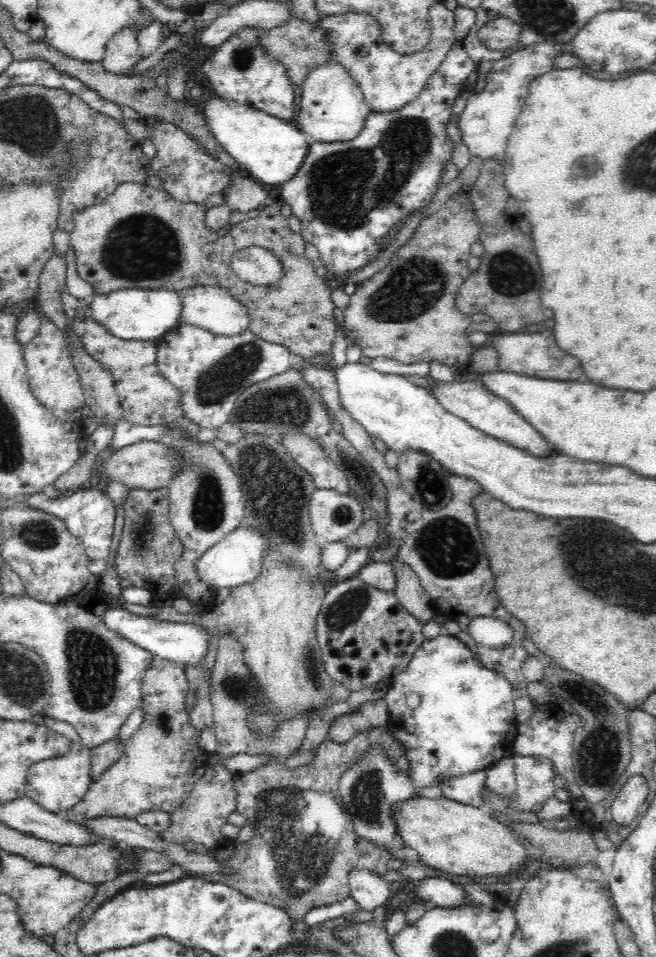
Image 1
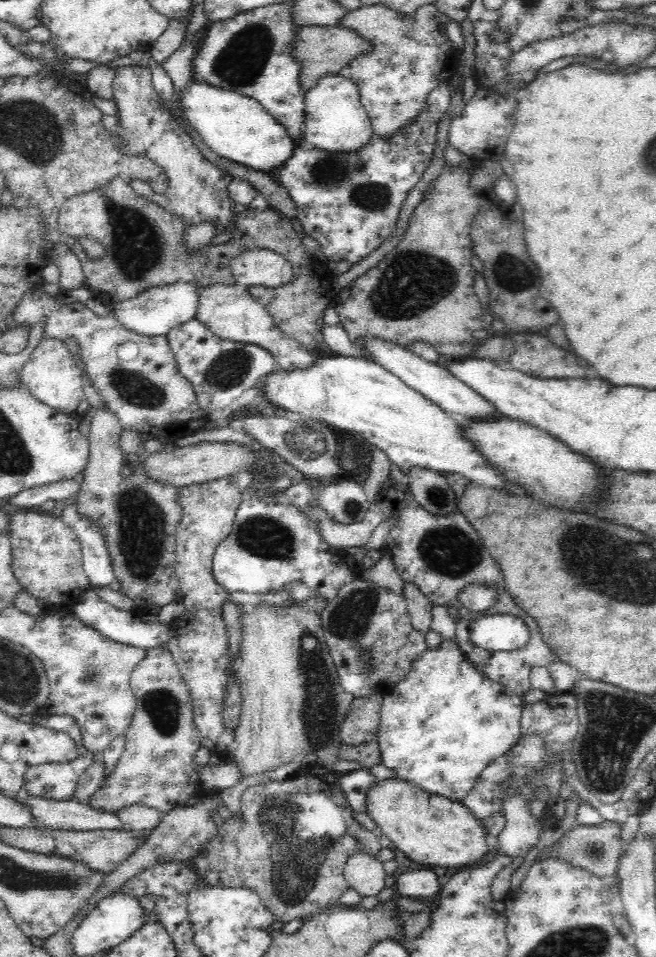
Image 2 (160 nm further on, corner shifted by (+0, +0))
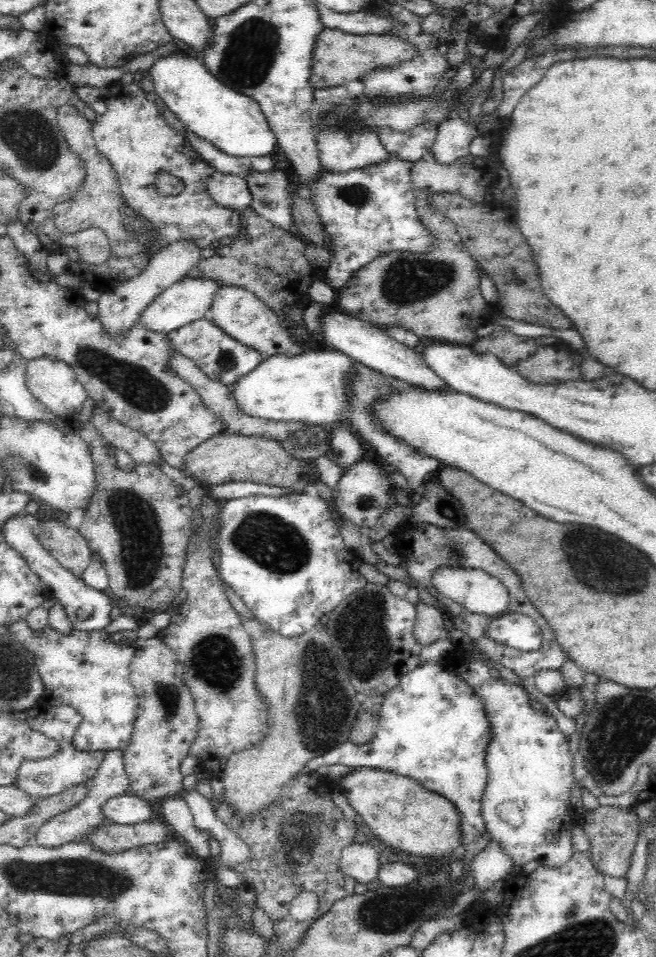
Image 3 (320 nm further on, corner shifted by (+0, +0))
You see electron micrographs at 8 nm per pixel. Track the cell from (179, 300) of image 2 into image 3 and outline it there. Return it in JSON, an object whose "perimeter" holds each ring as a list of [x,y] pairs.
{"perimeter":[[[186,276],[165,288],[160,296],[156,296],[152,304],[142,312],[141,319],[150,327],[150,331],[161,334],[173,332],[186,324],[207,318],[214,297],[222,286],[222,283],[210,278]]]}

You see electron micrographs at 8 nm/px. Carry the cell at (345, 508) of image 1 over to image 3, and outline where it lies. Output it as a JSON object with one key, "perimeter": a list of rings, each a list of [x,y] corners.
{"perimeter":[[[362,460],[351,466],[341,477],[333,497],[336,498],[337,507],[342,516],[345,516],[361,530],[372,528],[377,520],[392,508],[398,508],[402,501],[398,500],[396,484],[392,483],[392,471],[380,462]]]}

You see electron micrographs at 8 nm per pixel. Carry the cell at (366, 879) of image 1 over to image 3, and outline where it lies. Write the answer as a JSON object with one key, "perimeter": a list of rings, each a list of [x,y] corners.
{"perimeter":[[[350,844],[341,851],[339,868],[354,878],[355,882],[368,882],[376,878],[380,866],[379,852],[370,844]]]}

